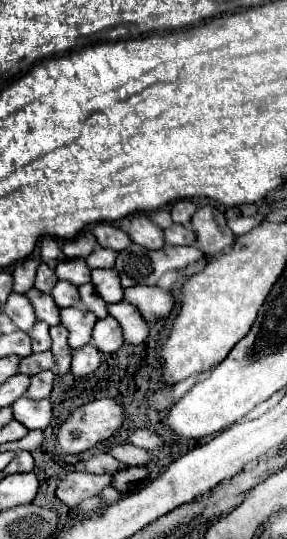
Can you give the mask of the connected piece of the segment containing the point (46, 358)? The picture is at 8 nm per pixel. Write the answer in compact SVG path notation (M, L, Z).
M43 351L37 355L33 353L29 357L23 357L19 363L19 373L25 373L29 377L39 371L45 371L45 369L55 369L55 359L53 359L51 351Z

